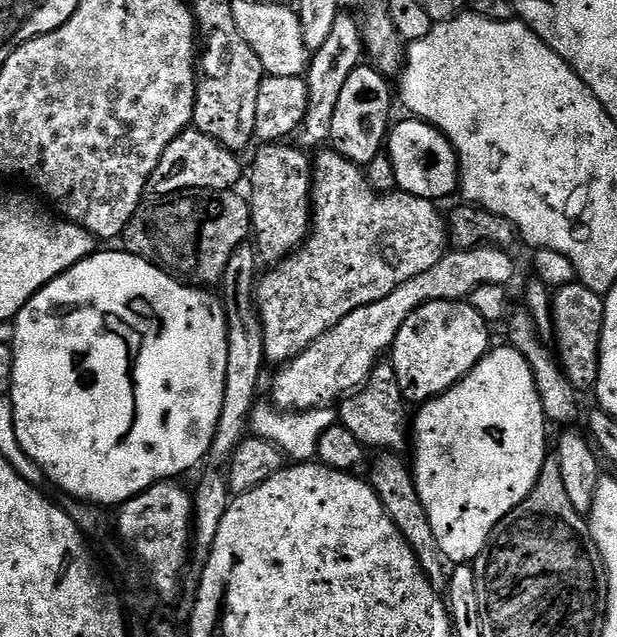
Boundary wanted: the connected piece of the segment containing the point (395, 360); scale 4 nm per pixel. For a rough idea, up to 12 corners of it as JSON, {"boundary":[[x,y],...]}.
{"boundary":[[467,300],[427,301],[390,350],[405,402],[460,382],[489,352]]}

